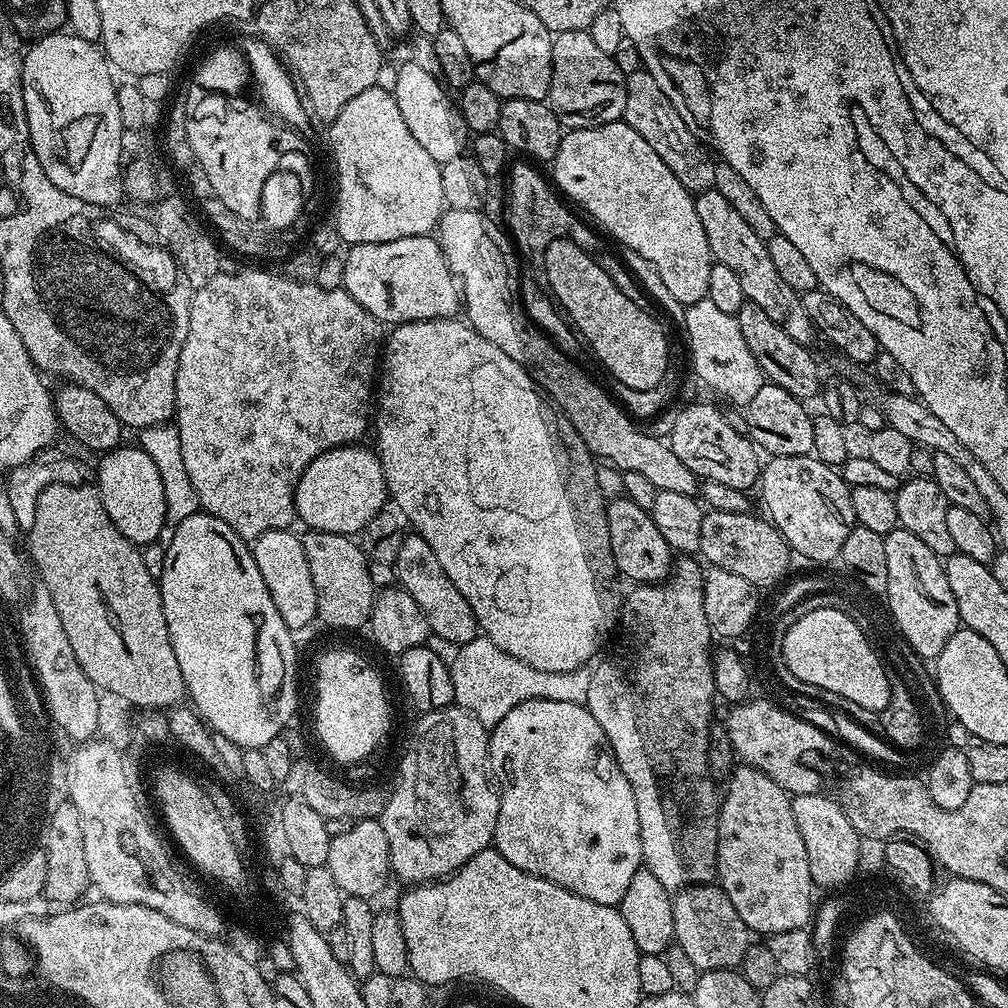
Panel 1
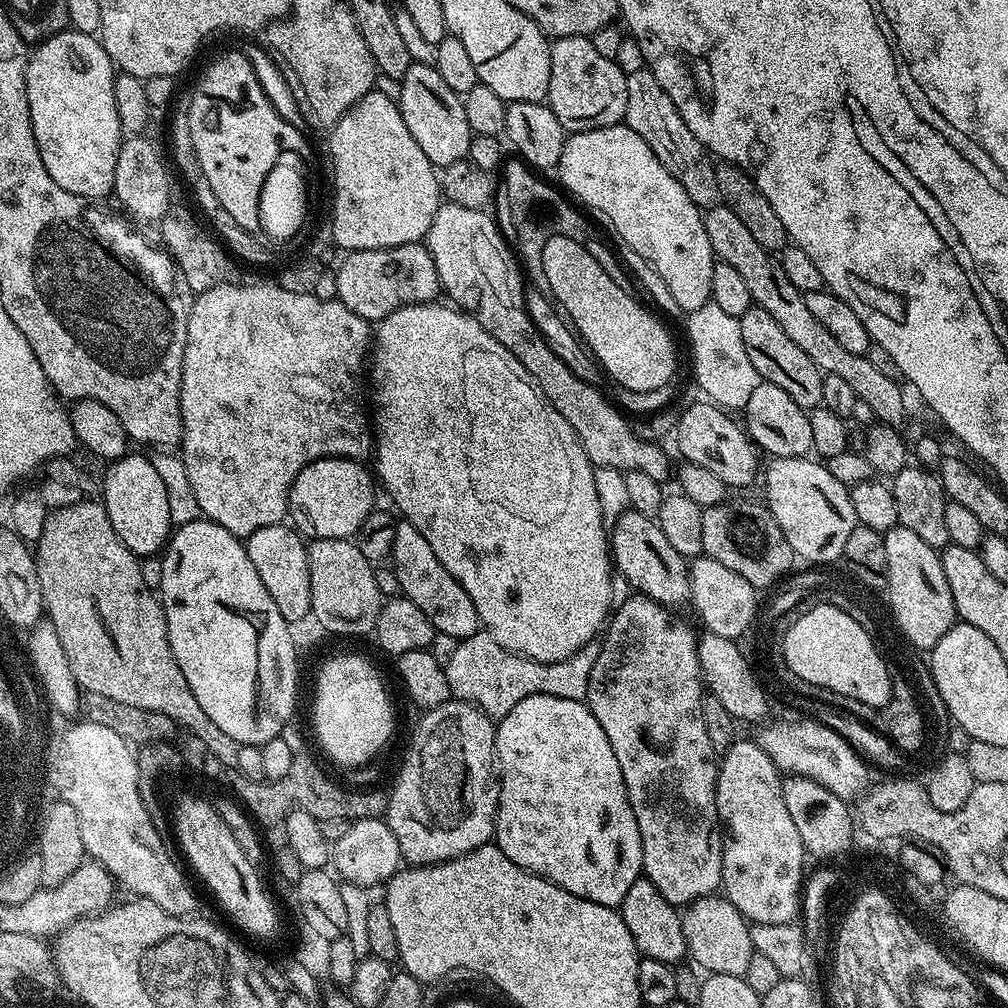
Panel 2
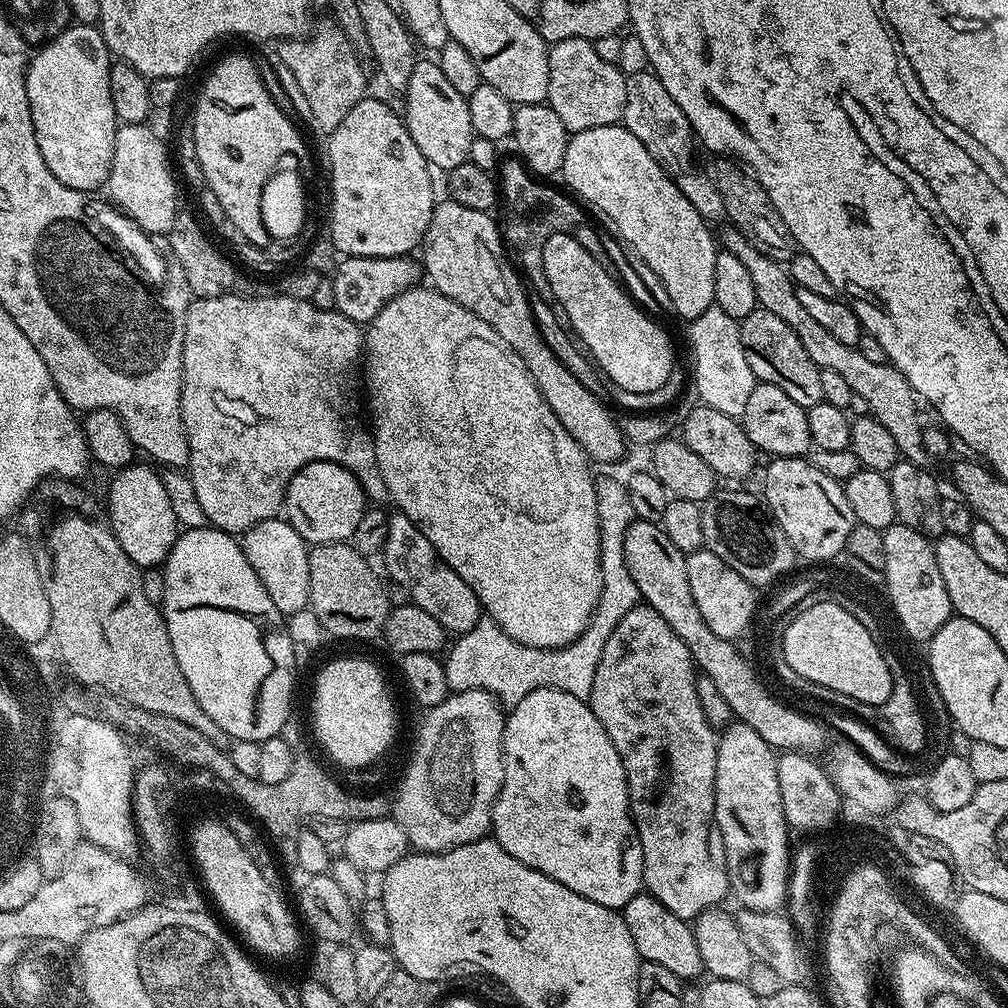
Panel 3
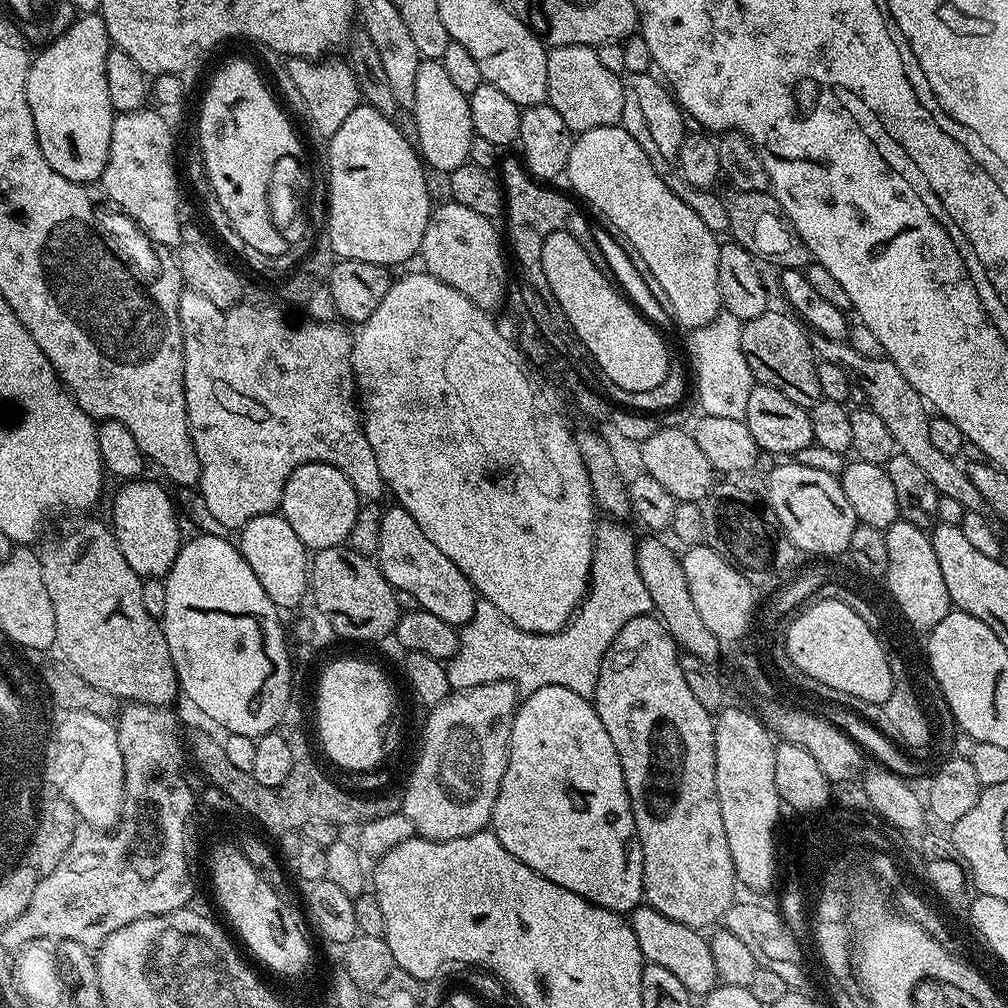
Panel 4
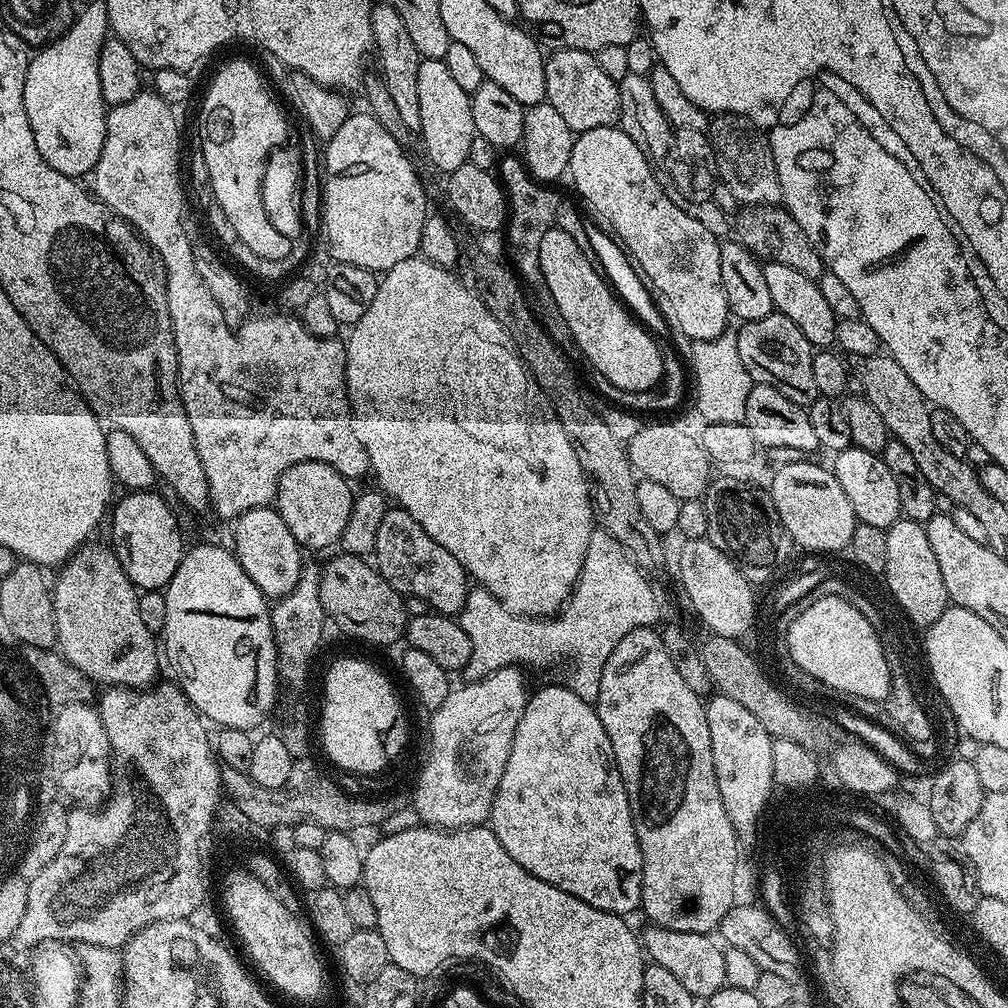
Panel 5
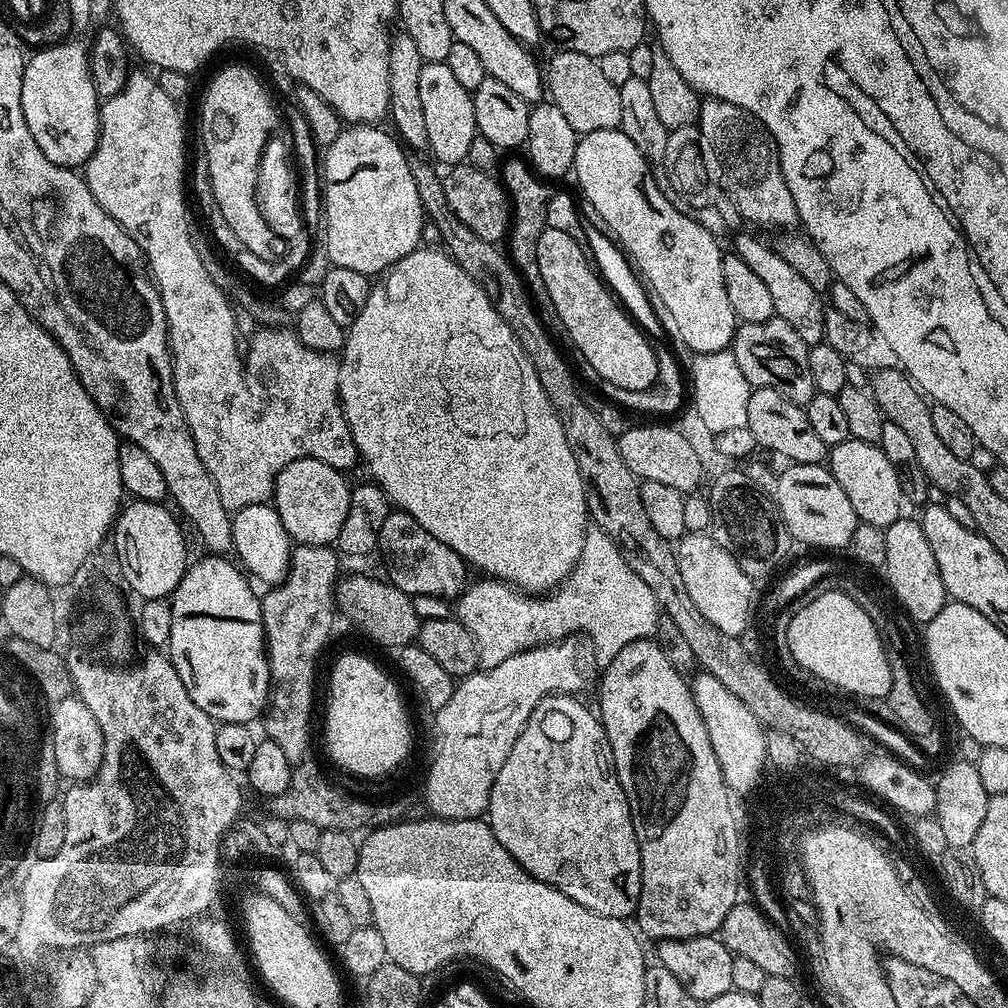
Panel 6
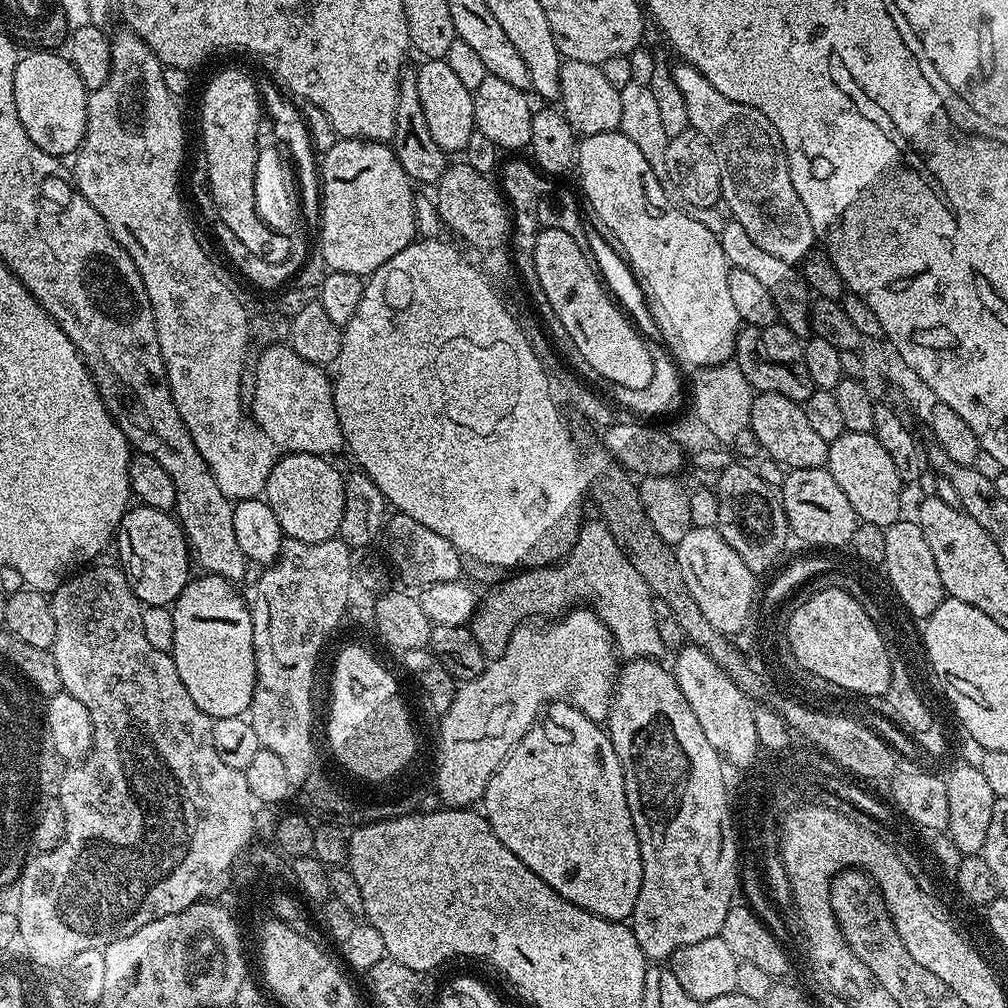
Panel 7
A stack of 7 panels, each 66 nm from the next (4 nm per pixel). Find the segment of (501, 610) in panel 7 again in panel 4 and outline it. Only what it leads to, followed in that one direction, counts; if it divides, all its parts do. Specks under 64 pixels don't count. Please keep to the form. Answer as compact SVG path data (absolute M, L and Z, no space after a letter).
M611 518L597 523L590 587L575 616L560 632L523 632L501 614L494 602L477 599L474 616L459 629L458 650L446 664L452 689L505 680L520 694L542 690L542 686L566 686L566 690L574 690L574 694L592 700L598 686L598 670L602 670L602 658L606 650L610 650L610 642L618 638L618 630L622 630L630 618L646 616L653 611L650 590L646 590L646 582L642 582L638 574L637 541L632 540L624 526Z

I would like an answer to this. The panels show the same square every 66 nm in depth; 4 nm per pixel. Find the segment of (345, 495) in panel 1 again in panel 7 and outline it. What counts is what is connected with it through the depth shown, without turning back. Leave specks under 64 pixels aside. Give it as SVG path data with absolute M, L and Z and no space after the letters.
M294 452L280 457L274 470L270 470L270 478L266 482L262 496L267 500L270 510L274 510L274 518L278 518L278 526L287 539L298 542L326 542L337 539L342 522L345 477L340 476L339 470L332 463L331 459L322 456Z

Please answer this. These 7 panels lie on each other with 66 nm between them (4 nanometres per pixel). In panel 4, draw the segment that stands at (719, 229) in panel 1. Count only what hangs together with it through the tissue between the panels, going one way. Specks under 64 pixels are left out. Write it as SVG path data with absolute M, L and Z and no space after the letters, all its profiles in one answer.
M813 335L811 341L813 352L823 363L837 364L853 377L860 376L858 387L864 391L867 407L872 408L874 414L882 418L882 422L886 422L890 430L890 438L894 438L899 455L910 458L910 462L916 463L921 468L922 474L926 474L926 478L934 482L941 496L954 498L970 512L979 512L984 508L984 499L978 494L974 484L970 482L967 471L963 467L959 468L953 457L940 453L931 444L930 426L928 425L930 412L926 407L926 401L918 394L918 390L914 390L914 386L910 386L910 382L906 382L898 366L894 366L887 358L862 358L858 350L854 350L842 340L831 340L825 336Z

